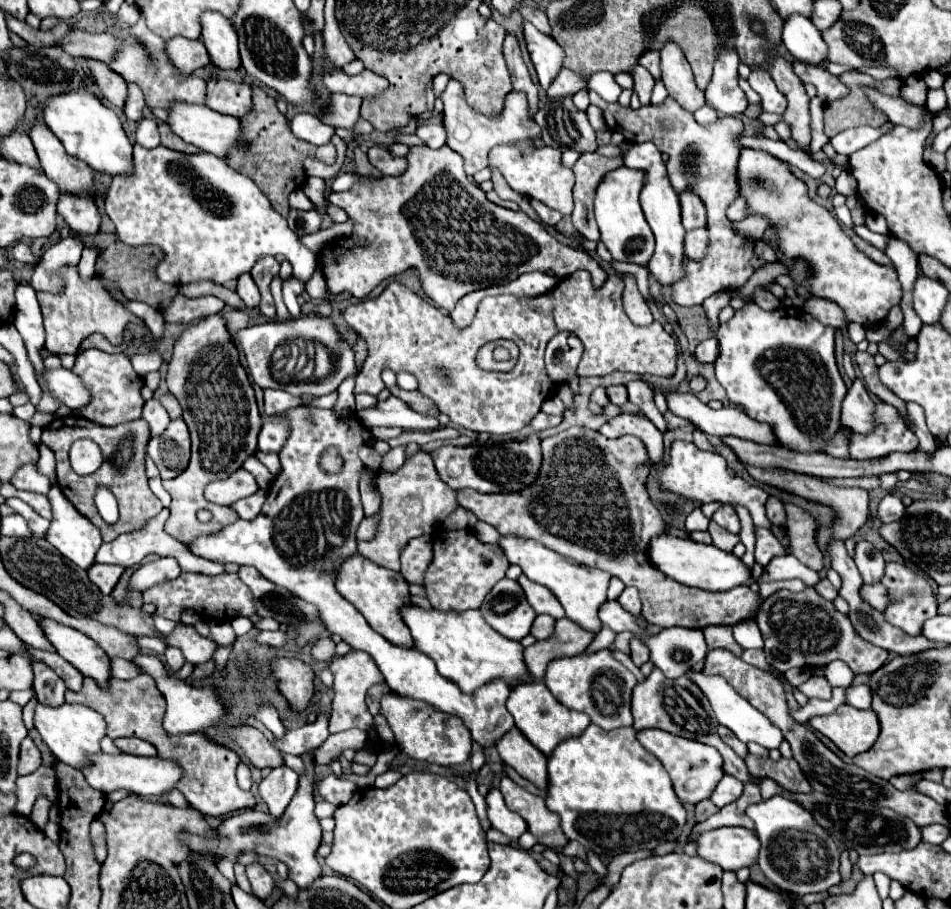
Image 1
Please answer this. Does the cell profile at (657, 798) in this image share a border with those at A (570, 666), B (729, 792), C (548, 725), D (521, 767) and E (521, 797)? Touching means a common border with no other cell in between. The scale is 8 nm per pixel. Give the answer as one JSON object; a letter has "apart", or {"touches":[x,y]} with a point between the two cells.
{"A":{"touches":[611,729]},"B":"apart","C":{"touches":[568,738]},"D":{"touches":[546,773]},"E":{"touches":[556,817]}}

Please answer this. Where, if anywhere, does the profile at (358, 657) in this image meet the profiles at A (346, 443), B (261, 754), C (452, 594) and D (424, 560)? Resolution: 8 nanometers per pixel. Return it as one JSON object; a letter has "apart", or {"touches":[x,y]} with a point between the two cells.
{"A":{"touches":[373,660]},"B":"apart","C":"apart","D":"apart"}

